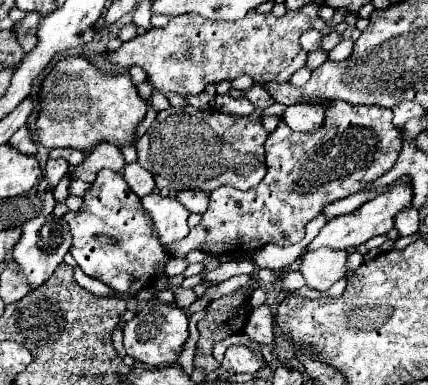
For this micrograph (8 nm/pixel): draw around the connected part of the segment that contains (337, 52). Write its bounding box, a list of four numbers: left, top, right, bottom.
[329,39,354,61]

